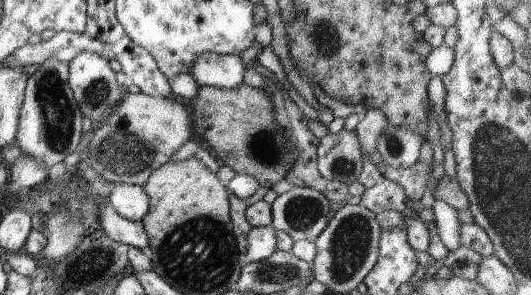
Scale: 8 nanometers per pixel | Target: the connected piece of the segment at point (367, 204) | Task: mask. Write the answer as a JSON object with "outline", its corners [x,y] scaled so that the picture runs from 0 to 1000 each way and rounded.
{"outline":[[[719,607],[685,644],[678,692],[706,729],[719,715],[750,715],[763,725],[770,708],[761,641],[734,607]]]}

